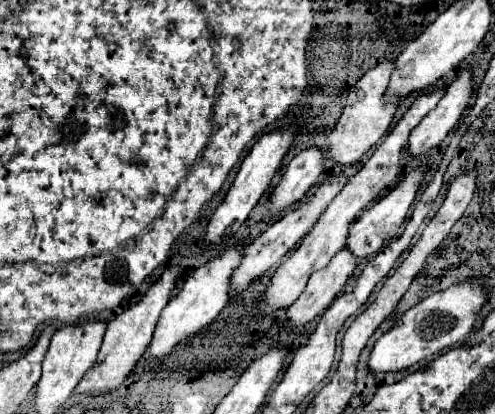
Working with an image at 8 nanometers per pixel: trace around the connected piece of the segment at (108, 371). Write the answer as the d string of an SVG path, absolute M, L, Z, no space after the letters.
M179 265L167 267L163 271L163 275L147 289L147 293L143 295L143 299L139 303L123 309L123 313L117 313L109 321L107 333L103 337L103 345L101 345L101 351L99 351L99 357L97 357L95 365L83 375L81 383L77 385L77 393L107 393L111 389L117 389L125 381L127 373L135 367L135 363L141 359L143 351L151 343L155 325L159 321L159 315L165 309L165 305L169 303L171 293L177 287L179 277L181 277L181 267Z

